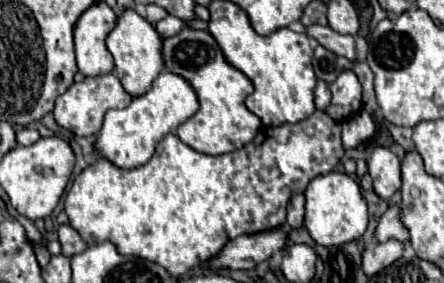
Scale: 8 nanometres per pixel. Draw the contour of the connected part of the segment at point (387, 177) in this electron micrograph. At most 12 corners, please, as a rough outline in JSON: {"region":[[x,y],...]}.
{"region":[[386,147],[368,159],[382,199],[400,189],[400,159]]}

